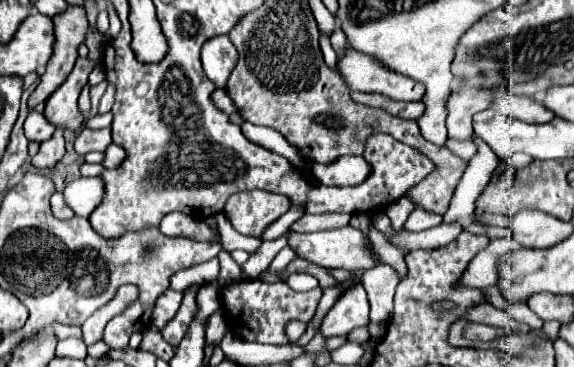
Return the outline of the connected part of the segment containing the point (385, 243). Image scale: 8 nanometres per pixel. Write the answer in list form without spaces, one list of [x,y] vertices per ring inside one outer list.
[[[371,224],[369,227],[369,239],[372,242],[373,250],[379,256],[380,260],[389,263],[397,273],[403,277],[405,275],[404,252],[401,248],[394,248],[395,246],[389,241],[389,236],[377,231]]]

